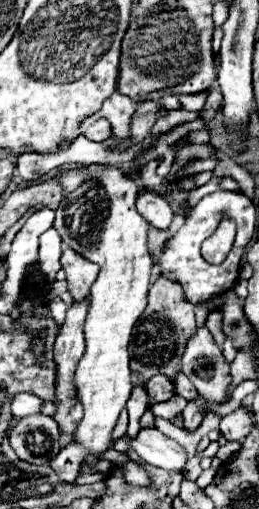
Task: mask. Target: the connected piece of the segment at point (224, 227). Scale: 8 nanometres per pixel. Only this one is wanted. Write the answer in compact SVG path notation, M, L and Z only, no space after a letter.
M224 216L220 220L216 232L202 242L204 260L210 264L220 264L226 258L226 254L232 250L234 234L236 234L236 222L228 216Z

